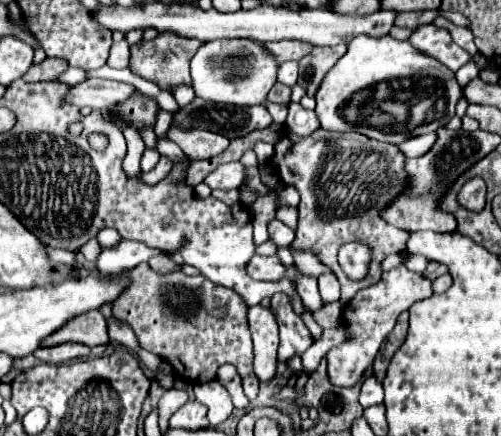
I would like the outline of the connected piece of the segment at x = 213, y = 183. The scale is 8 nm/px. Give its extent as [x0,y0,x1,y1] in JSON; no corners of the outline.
[205,161,245,189]

